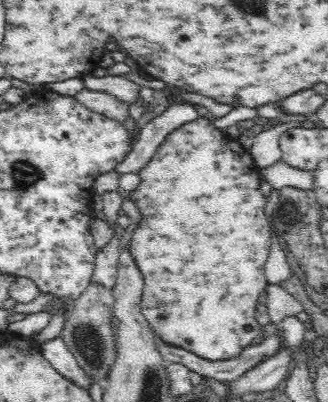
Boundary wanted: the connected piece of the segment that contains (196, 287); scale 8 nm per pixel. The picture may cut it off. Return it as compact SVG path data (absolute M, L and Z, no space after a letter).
M198 117L181 124L177 129L166 134L164 140L155 148L146 164L135 172L138 174L140 182L134 190L130 191L129 198L138 207L141 218L140 222L130 229L130 250L135 265L142 275L140 312L146 318L147 324L150 325L157 338L170 346L180 346L204 358L225 359L236 356L246 345L253 343L255 338L261 336L263 326L258 323L255 313L263 286L267 282L264 272L262 272L262 262L264 262L266 256L270 234L264 232L264 228L266 228L266 220L264 220L266 216L262 214L264 196L254 194L254 192L258 192L256 190L256 186L258 186L256 166L254 164L248 166L253 160L238 141L226 136L213 125L213 122L214 119L210 117Z

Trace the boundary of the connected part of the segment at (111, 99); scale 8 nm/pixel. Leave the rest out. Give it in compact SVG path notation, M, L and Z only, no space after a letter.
M86 88L75 97L78 102L89 110L103 114L120 123L130 117L129 104L118 100L118 98L106 92Z

